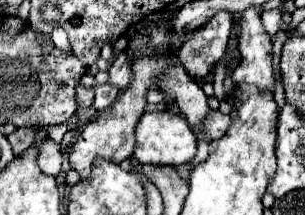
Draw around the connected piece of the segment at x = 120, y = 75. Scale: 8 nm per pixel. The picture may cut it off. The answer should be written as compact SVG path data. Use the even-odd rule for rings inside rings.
M122 51L118 55L118 59L112 63L112 69L110 69L110 83L120 87L120 89L126 89L130 85L130 77L132 77L132 69L130 69L130 59L126 55L126 51Z

